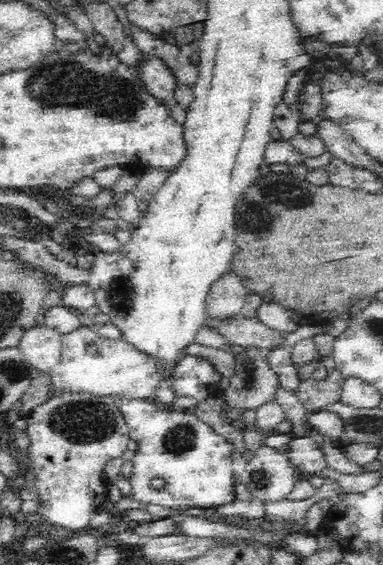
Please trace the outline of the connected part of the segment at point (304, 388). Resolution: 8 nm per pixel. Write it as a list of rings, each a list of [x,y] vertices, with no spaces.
[[[337,369],[328,374],[323,381],[310,378],[300,383],[297,397],[309,413],[319,412],[325,405],[341,402],[346,379]]]

